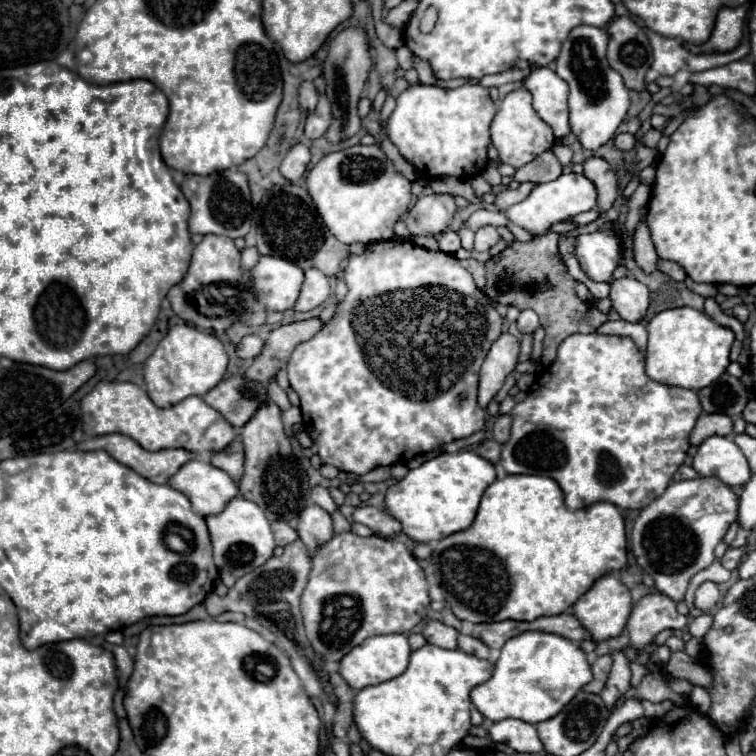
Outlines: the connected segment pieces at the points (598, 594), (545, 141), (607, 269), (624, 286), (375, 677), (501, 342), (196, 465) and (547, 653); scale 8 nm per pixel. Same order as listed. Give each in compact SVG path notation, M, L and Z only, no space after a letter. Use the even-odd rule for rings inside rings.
M604 574L602 578L598 578L594 582L594 586L572 606L572 612L582 622L582 626L592 634L594 642L618 636L624 630L624 626L626 626L630 610L632 610L630 590L614 574Z
M516 88L506 94L506 98L500 102L498 114L492 120L490 126L492 144L500 154L500 160L504 164L510 164L514 168L520 168L534 160L538 154L550 150L556 142L552 128L534 112L532 108L532 94L526 88Z
M592 232L576 238L576 258L582 270L594 282L610 282L612 272L620 264L620 240L614 232Z
M618 278L610 282L612 308L626 322L640 322L648 310L648 290L636 278Z
M384 634L384 636L366 638L362 646L356 646L354 650L350 650L350 654L346 654L340 660L340 674L354 690L362 690L372 684L382 684L386 680L400 676L406 670L410 652L412 650L410 650L406 634Z
M504 332L490 348L482 370L480 370L480 392L478 392L478 404L482 408L488 406L488 402L498 394L502 388L506 376L514 370L518 362L520 342L516 336Z
M192 458L188 460L170 480L168 484L186 494L190 498L194 512L200 516L218 514L224 506L238 496L238 486L234 480L224 472L212 466L206 460Z
M526 632L510 638L502 646L492 678L476 686L470 696L474 706L492 722L520 718L538 724L558 714L590 680L592 670L586 652L578 644L550 632Z

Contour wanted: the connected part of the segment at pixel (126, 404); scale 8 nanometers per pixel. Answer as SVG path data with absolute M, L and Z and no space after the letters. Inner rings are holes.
M98 382L90 394L82 398L82 420L84 420L84 432L88 436L100 436L100 434L126 434L134 438L144 450L156 452L156 450L166 450L166 448L184 448L192 454L204 454L204 452L218 452L226 450L230 442L236 438L236 428L218 414L212 406L208 406L200 396L188 396L182 402L178 402L172 408L158 408L154 402L148 398L146 390L132 384L132 382Z

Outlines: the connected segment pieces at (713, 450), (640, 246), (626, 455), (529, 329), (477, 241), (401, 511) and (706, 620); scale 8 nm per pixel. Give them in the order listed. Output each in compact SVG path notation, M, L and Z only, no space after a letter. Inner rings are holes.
M728 436L706 438L692 462L700 476L716 476L728 486L744 486L750 480L750 466L742 450Z
M644 220L638 224L636 228L636 234L634 234L634 260L636 264L646 272L646 274L652 274L656 270L656 260L658 260L658 254L654 250L654 244L652 244L652 238L648 234L650 230L646 228Z
M572 334L568 336L560 348L558 348L558 356L552 362L550 368L546 368L536 382L532 384L534 388L530 388L526 400L518 402L510 416L512 416L512 434L510 440L502 446L502 466L508 474L540 474L540 476L548 476L552 480L558 482L558 486L564 492L564 500L566 506L570 510L578 510L584 506L590 506L594 502L610 502L618 508L630 508L630 510L642 510L646 508L654 498L658 498L666 486L672 480L672 474L678 470L678 466L682 466L684 458L686 458L686 450L690 446L688 438L690 432L698 420L698 416L702 414L702 406L698 402L696 392L692 390L684 390L684 388L676 388L676 386L666 386L666 384L658 384L654 380L650 380L644 372L644 356L640 354L640 350L636 348L636 344L630 338L622 338L622 336L604 336L604 334Z
M522 310L520 318L518 318L518 330L520 330L522 334L532 334L538 326L540 326L538 314L536 314L534 310Z
M482 226L480 230L476 230L476 238L474 238L474 250L486 252L490 250L496 242L500 240L500 234L494 226Z
M444 452L410 470L398 484L390 486L386 490L386 510L402 524L402 532L414 542L442 540L454 532L466 530L474 522L480 498L494 480L494 466L476 452Z
M702 614L702 616L698 616L698 618L694 618L694 620L690 622L688 630L690 630L692 636L702 638L702 636L712 628L712 624L714 624L714 618L712 618L710 614Z

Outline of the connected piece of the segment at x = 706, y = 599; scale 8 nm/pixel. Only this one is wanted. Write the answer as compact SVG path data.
M714 582L700 584L700 588L696 590L696 598L694 598L696 608L700 608L700 610L706 612L706 610L714 608L718 602L720 602L720 590L718 590L718 586Z

